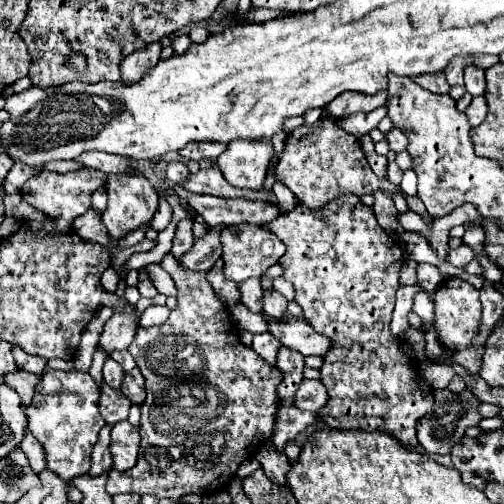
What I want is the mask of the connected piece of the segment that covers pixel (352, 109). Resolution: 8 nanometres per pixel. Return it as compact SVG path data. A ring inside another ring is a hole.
M382 90L374 95L364 95L364 93L342 93L340 97L336 97L336 101L332 101L326 109L330 111L330 115L334 115L336 119L352 115L352 113L368 113L374 111L378 107L382 107L388 100L388 91Z

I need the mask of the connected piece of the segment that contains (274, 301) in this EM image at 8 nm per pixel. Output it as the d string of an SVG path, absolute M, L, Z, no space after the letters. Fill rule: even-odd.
M266 289L266 291L264 291L264 297L262 297L262 305L264 305L262 309L264 309L268 315L280 319L280 317L286 313L286 305L288 305L288 301L286 301L286 297L280 295L278 291L274 291L274 289Z

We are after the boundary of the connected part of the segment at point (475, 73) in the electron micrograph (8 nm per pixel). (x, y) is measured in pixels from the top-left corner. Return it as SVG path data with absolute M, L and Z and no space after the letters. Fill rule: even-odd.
M470 65L470 67L464 71L464 85L466 85L466 89L468 89L470 95L474 95L474 97L476 97L476 95L482 95L484 89L486 89L484 71Z

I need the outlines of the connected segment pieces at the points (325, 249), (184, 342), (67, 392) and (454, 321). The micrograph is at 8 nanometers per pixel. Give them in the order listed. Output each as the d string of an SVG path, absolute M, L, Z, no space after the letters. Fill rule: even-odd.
M340 197L334 205L326 205L318 211L296 205L292 211L280 213L266 227L286 245L280 265L284 267L284 279L296 289L296 303L302 307L314 331L330 339L330 349L322 355L324 363L318 369L328 393L328 403L318 411L320 421L334 429L384 429L404 447L418 447L416 421L432 409L434 393L420 377L410 345L400 343L400 339L390 333L396 291L400 287L398 273L404 263L402 245L378 225L372 207L362 205L358 197Z
M172 251L164 255L160 267L170 269L178 287L178 307L170 313L170 319L164 325L148 329L140 327L128 347L146 379L148 397L142 405L142 443L138 463L128 471L108 471L106 491L110 495L152 493L158 499L180 499L190 493L212 493L234 479L240 463L250 457L250 449L254 451L260 441L268 441L276 431L280 401L276 387L282 381L280 371L240 343L236 327L228 321L226 307L216 297L204 271L180 269Z
M46 369L42 373L42 381L36 385L32 403L26 407L28 431L42 443L46 451L48 471L56 473L64 481L90 471L92 447L98 441L100 429L106 425L106 421L98 413L98 399L100 385L88 373L76 369Z
M448 279L444 281L438 291L434 293L434 305L436 305L436 331L442 345L448 349L448 353L464 351L472 345L472 337L476 337L482 317L482 305L478 299L478 289L462 279Z

